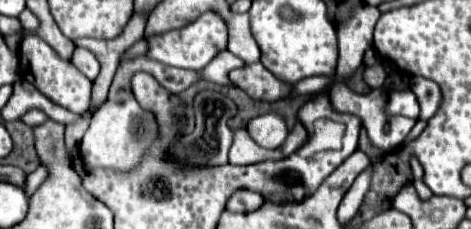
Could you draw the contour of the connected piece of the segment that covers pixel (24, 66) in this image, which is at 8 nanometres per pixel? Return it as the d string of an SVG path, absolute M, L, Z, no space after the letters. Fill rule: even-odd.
M27 34L20 44L19 73L21 78L31 80L37 90L41 90L49 100L55 104L71 110L71 112L85 112L91 104L92 85L94 81L85 78L71 62L57 58L53 48L39 36ZM22 70L22 71L21 71Z

